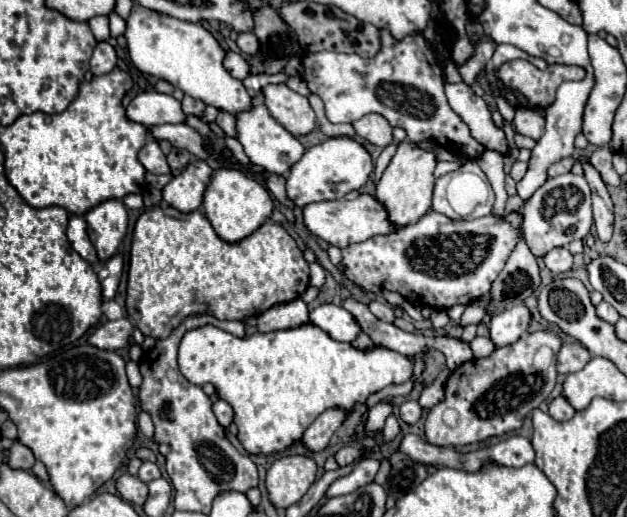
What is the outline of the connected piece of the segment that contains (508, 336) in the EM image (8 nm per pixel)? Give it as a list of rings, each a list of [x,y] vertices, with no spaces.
[[[517,303],[517,305],[497,313],[489,321],[489,333],[491,333],[493,343],[497,347],[515,343],[527,331],[529,321],[531,321],[531,313],[523,303]]]

